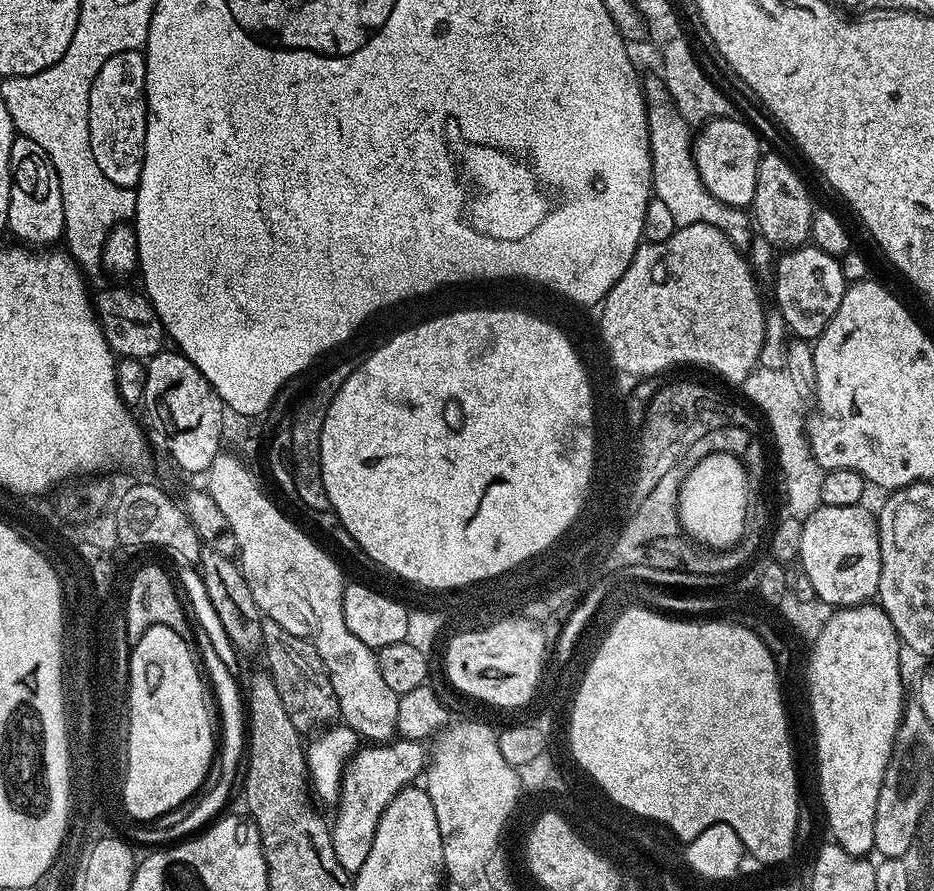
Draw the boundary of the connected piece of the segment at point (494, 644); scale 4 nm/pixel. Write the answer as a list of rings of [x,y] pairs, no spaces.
[[[520,621],[511,624],[496,625],[488,632],[479,632],[476,635],[461,636],[458,632],[451,637],[448,644],[448,653],[444,656],[444,668],[448,671],[447,683],[461,697],[473,696],[484,704],[493,704],[496,708],[520,708],[531,705],[533,696],[532,686],[536,683],[536,672],[540,670],[540,634],[531,624],[520,624]]]

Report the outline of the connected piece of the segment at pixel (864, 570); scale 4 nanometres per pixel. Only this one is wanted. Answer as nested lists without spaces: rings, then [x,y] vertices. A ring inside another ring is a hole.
[[[821,506],[815,508],[801,526],[801,548],[798,564],[802,572],[809,576],[816,591],[816,600],[821,604],[832,604],[833,609],[849,608],[855,604],[869,603],[877,595],[879,582],[879,530],[877,517],[868,513],[864,506]]]

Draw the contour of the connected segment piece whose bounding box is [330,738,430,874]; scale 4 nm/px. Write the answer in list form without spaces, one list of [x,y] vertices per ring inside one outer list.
[[[401,738],[383,744],[369,743],[357,747],[344,768],[340,798],[334,805],[336,817],[330,820],[334,858],[338,858],[338,866],[342,866],[342,870],[350,874],[362,870],[370,854],[370,846],[374,846],[374,830],[378,830],[378,822],[386,806],[390,806],[392,799],[401,790],[415,785],[419,776],[421,779],[429,759],[423,743]]]

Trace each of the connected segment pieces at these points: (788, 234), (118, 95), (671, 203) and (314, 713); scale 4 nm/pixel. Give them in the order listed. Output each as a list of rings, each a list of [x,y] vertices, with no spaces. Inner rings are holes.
[[[765,151],[760,157],[756,193],[750,208],[754,213],[755,227],[759,235],[760,232],[764,235],[766,243],[773,244],[779,250],[791,250],[809,243],[814,203],[808,197],[803,178],[776,152]]]
[[[143,51],[114,54],[98,70],[98,78],[94,78],[94,86],[90,86],[90,146],[94,150],[94,162],[98,162],[98,170],[123,188],[135,189],[140,183],[144,147],[146,146],[146,126],[148,125],[148,103],[146,102],[146,62]]]
[[[654,74],[654,76],[648,78],[646,76],[643,79],[642,87],[644,89],[644,103],[648,107],[646,110],[646,118],[648,119],[648,149],[652,155],[652,190],[655,199],[661,200],[670,209],[674,222],[678,226],[709,224],[718,230],[722,230],[722,234],[726,234],[726,238],[730,238],[730,242],[734,242],[736,248],[741,250],[747,249],[747,244],[752,240],[752,232],[754,236],[753,221],[745,209],[731,208],[729,204],[720,204],[706,190],[706,186],[698,174],[696,163],[692,157],[692,146],[694,143],[693,129],[689,127],[686,119],[682,118],[678,112],[674,99],[670,96],[669,90],[664,85],[663,77],[660,74]]]
[[[265,619],[263,627],[262,656],[268,659],[266,671],[274,686],[278,686],[278,694],[282,694],[282,706],[286,706],[290,722],[294,722],[294,726],[302,734],[331,725],[339,717],[340,707],[334,694],[334,686],[330,686],[330,674],[326,666],[322,666],[322,658],[318,658],[318,650],[314,650],[310,641],[290,634],[290,630],[282,630],[278,622]]]

